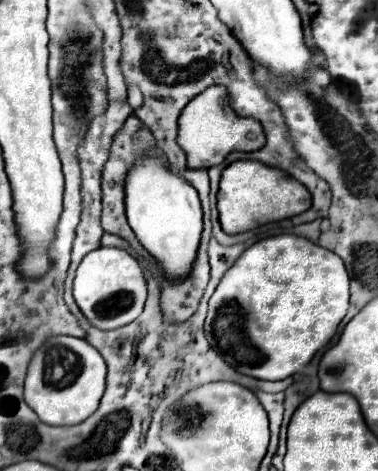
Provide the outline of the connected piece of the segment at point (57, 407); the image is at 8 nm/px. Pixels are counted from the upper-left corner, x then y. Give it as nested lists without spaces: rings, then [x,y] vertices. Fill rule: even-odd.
[[[53,336],[43,344],[29,364],[25,378],[25,402],[51,426],[73,426],[87,420],[99,406],[105,390],[107,366],[103,356],[87,340],[73,336]]]

